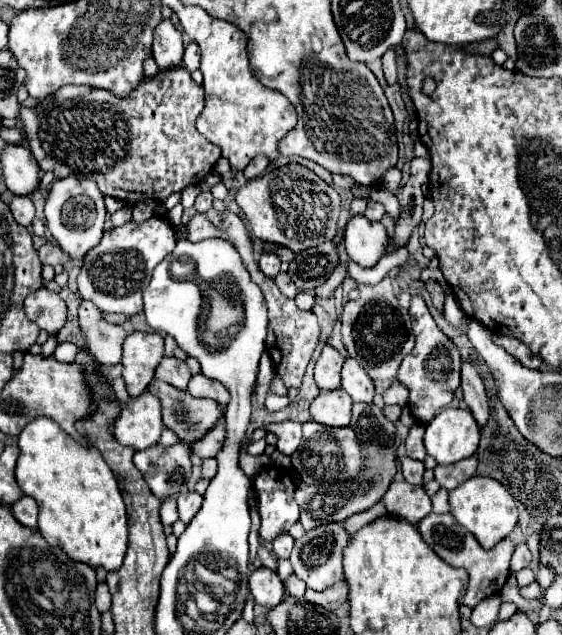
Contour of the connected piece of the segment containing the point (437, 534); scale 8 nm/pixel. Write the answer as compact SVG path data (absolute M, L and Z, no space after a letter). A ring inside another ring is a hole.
M430 513L418 523L418 529L420 529L420 535L424 537L424 541L436 551L438 557L442 557L448 565L464 567L468 571L470 583L468 583L466 593L462 597L464 605L476 607L482 599L500 593L500 589L504 587L504 583L510 575L510 557L512 557L514 547L516 547L514 541L510 541L506 537L488 551L474 539L474 535L470 531L466 531L462 525L458 525L458 521L450 513L444 513L444 515Z

